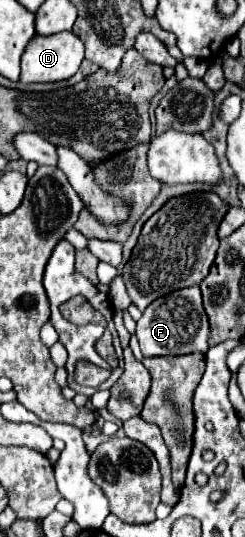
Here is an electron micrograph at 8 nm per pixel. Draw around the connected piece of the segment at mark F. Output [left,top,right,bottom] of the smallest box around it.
[137,287,209,357]

